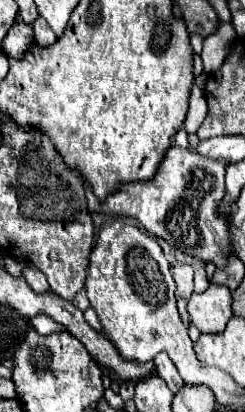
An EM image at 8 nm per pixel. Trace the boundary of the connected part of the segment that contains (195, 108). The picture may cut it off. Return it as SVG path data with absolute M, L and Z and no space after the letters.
M192 84L190 110L188 110L188 116L186 116L186 122L184 122L184 128L186 128L188 134L194 134L200 128L202 120L206 118L206 112L208 112L208 106L206 106L206 98L204 98L202 88Z

